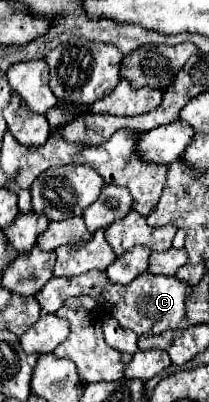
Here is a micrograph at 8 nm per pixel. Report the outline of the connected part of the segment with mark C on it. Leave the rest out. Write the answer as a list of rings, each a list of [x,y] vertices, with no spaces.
[[[87,271],[79,277],[49,279],[47,285],[35,297],[37,297],[41,309],[45,307],[45,313],[57,313],[57,309],[61,309],[69,297],[91,295],[97,303],[101,299],[103,309],[107,309],[107,313],[113,315],[123,329],[131,329],[137,335],[159,335],[167,329],[187,329],[189,327],[187,317],[185,317],[185,293],[187,293],[187,283],[183,283],[175,275],[165,277],[165,275],[143,273],[137,279],[133,279],[129,285],[113,285],[107,279],[105,271]]]

